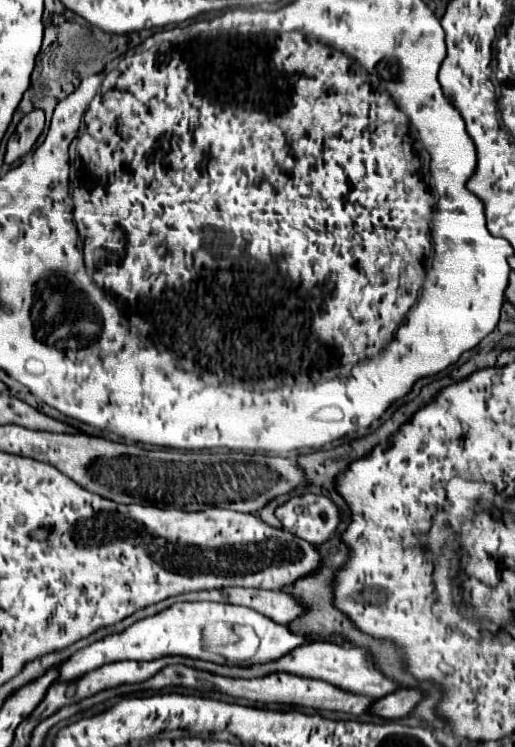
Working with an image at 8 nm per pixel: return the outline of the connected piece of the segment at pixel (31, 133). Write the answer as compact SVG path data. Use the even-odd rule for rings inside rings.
M33 110L27 116L23 116L23 120L17 124L15 134L7 142L5 164L13 164L17 158L25 156L33 148L37 138L41 136L43 128L45 128L45 114L43 114L43 110Z

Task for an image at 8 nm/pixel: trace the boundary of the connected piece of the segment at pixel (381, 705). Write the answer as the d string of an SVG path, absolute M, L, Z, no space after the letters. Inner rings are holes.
M399 688L379 700L375 700L369 708L371 714L375 716L381 716L385 720L397 720L397 718L403 718L407 716L413 706L421 700L421 692L419 690L405 690L405 688Z

